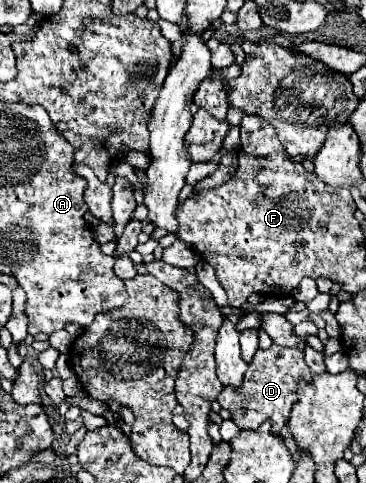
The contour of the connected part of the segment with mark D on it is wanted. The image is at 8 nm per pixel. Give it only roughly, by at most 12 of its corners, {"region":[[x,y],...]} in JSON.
{"region":[[258,349],[238,391],[218,403],[240,429],[280,433],[300,381],[302,349]]}

